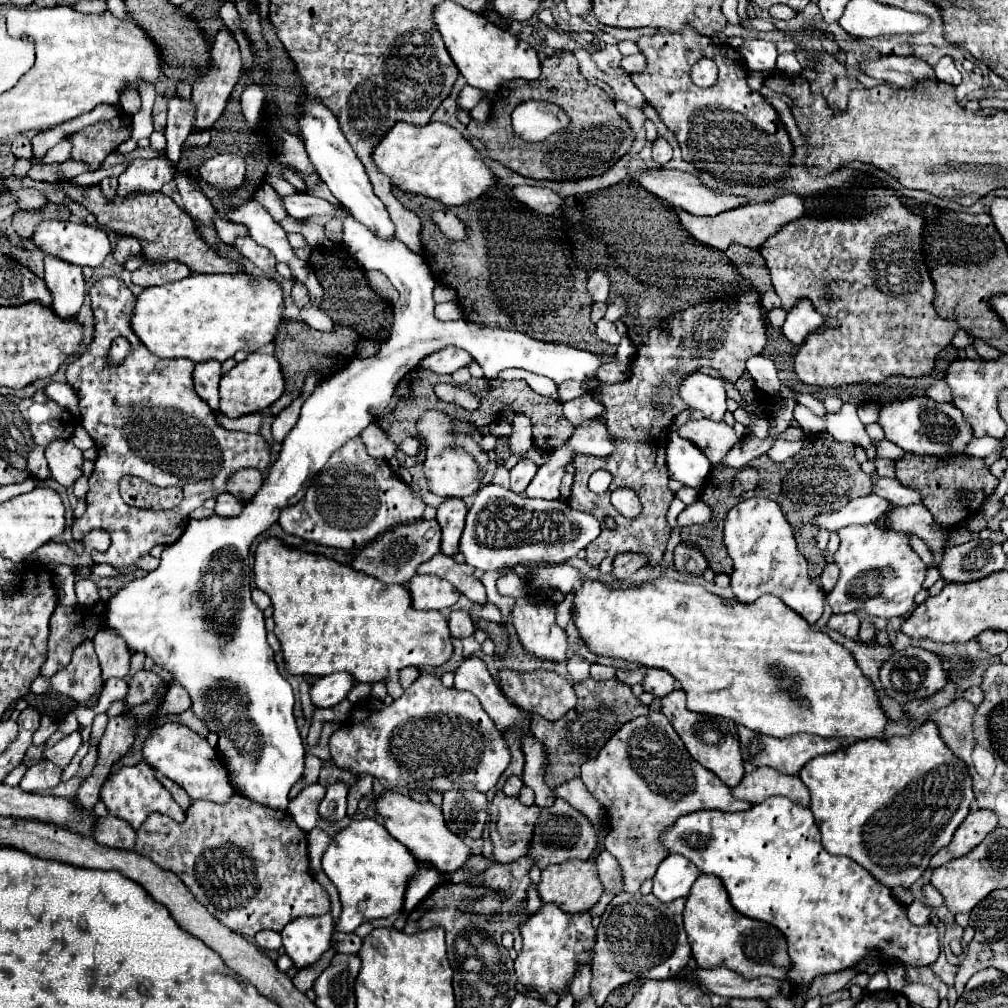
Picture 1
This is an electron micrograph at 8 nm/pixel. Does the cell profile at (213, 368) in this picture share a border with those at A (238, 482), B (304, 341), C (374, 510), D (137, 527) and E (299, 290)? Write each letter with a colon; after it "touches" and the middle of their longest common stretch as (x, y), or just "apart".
A: apart
B: apart
C: apart
D: touches (198, 394)
E: apart

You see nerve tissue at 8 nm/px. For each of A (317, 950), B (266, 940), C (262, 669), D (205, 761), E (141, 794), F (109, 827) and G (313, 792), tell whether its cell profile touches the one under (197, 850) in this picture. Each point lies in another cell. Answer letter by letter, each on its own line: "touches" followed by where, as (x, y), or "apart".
A: touches (303, 916)
B: touches (265, 929)
C: touches (259, 802)
D: touches (214, 802)
E: touches (163, 814)
F: touches (135, 839)
G: touches (295, 822)

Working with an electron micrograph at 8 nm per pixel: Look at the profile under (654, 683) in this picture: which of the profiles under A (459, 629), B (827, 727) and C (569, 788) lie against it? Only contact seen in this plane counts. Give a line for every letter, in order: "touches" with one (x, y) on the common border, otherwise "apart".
A: apart
B: touches (663, 671)
C: apart

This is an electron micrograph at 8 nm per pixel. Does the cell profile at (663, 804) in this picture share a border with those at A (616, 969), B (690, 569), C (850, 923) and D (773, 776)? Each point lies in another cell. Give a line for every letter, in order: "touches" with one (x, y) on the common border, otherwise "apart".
A: touches (631, 893)
B: apart
C: touches (695, 812)
D: touches (739, 798)

